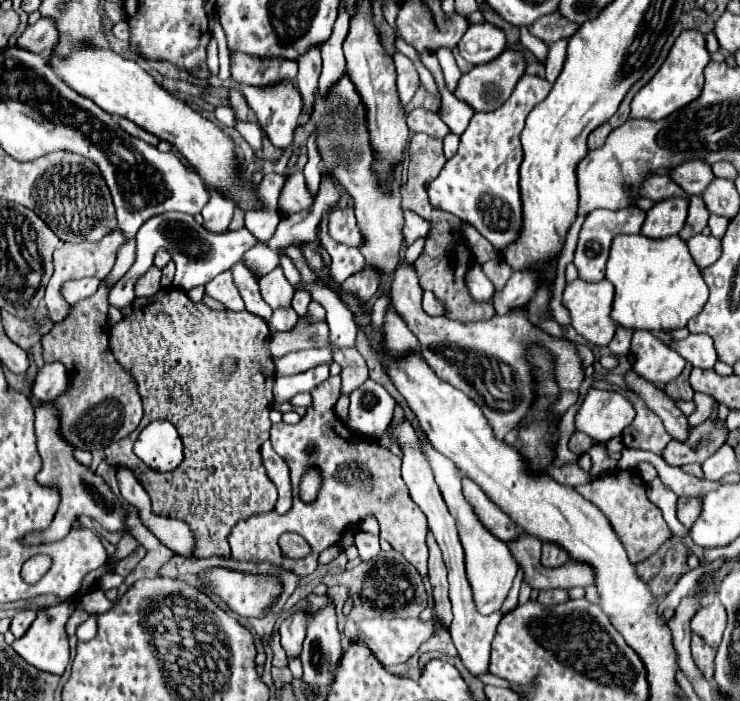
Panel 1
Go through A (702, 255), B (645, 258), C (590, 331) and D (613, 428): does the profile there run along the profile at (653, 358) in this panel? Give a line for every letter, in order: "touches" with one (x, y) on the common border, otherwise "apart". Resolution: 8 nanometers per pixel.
A: apart
B: touches (646, 330)
C: apart
D: apart

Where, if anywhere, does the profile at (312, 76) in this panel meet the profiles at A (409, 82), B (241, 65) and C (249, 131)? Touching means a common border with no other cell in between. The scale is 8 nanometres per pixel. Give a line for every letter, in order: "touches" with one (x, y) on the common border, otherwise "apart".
A: apart
B: touches (297, 69)
C: apart

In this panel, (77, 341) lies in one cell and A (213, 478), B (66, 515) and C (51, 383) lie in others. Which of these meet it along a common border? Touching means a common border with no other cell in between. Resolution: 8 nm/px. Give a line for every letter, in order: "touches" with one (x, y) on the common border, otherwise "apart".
A: touches (136, 388)
B: touches (60, 426)
C: touches (67, 374)

